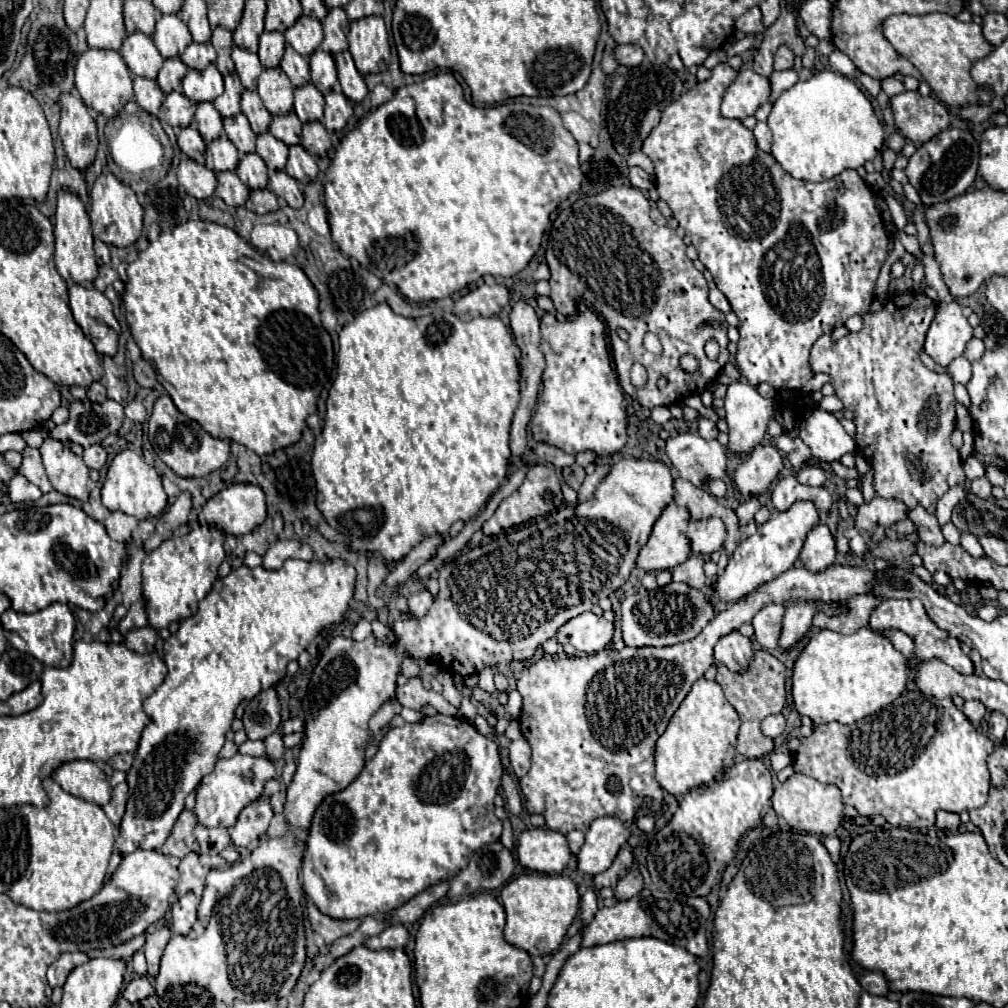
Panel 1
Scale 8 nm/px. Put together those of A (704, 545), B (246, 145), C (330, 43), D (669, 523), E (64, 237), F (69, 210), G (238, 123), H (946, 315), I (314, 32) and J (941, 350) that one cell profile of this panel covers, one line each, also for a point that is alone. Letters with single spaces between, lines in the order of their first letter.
A
B G
C
D
E F
H J
I

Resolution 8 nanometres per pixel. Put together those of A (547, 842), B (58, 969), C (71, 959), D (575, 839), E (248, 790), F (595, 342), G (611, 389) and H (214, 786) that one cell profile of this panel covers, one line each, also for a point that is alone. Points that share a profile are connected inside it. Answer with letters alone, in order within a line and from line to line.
A
B C
D
E H
F G

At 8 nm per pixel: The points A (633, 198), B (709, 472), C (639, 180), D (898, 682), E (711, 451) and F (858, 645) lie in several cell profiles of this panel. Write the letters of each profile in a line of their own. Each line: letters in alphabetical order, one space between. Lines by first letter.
A
B E
C
D F

